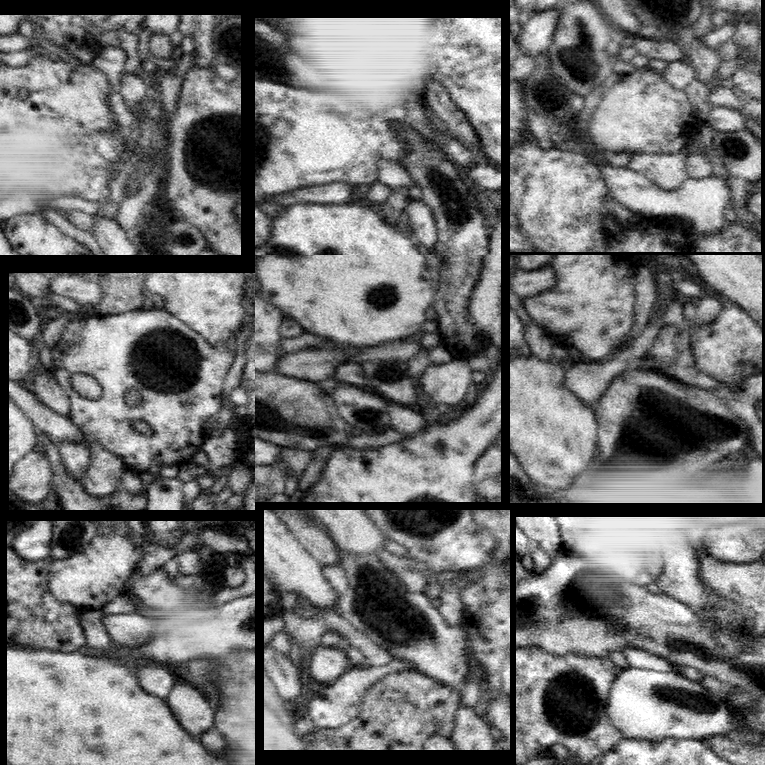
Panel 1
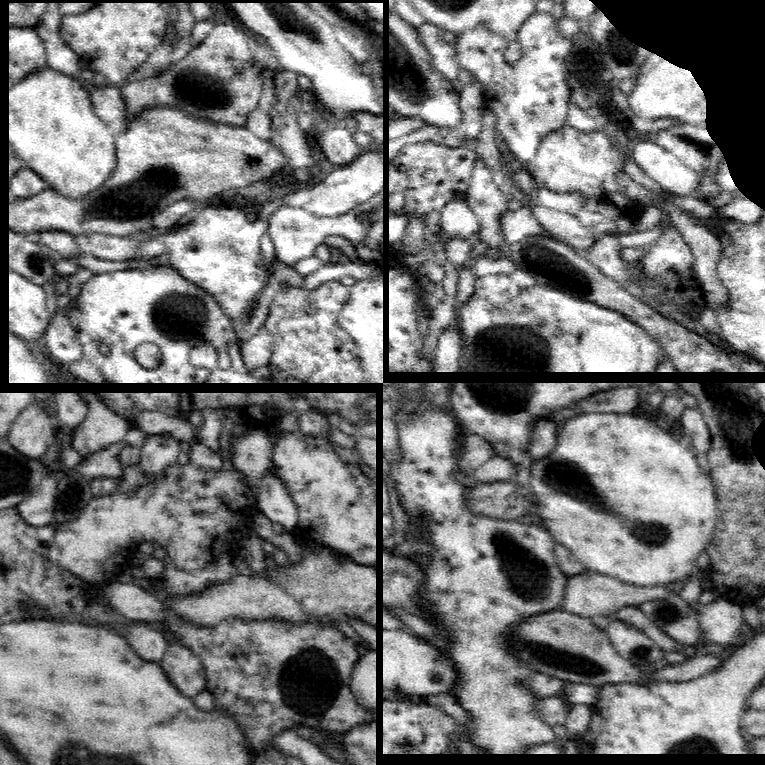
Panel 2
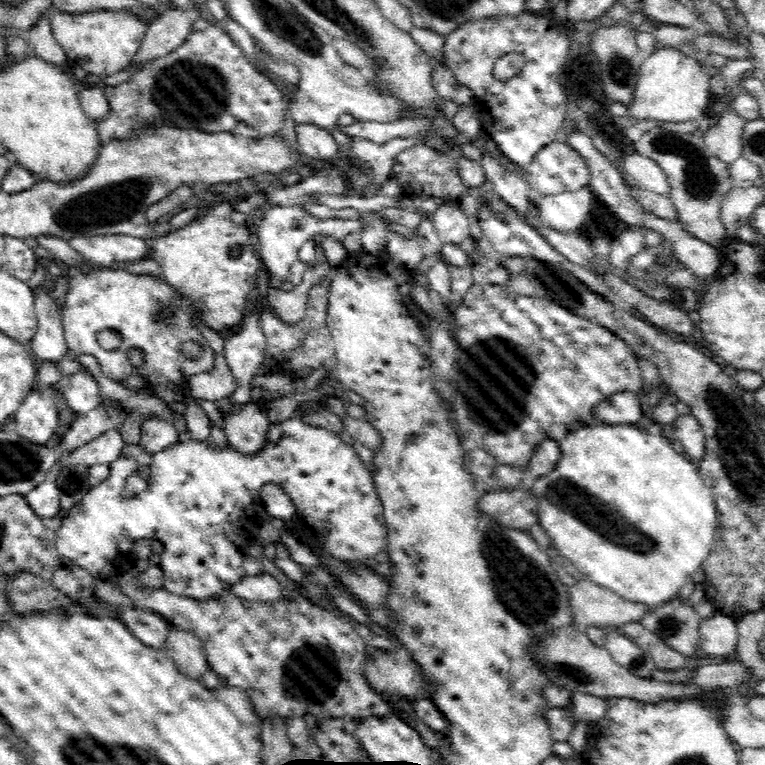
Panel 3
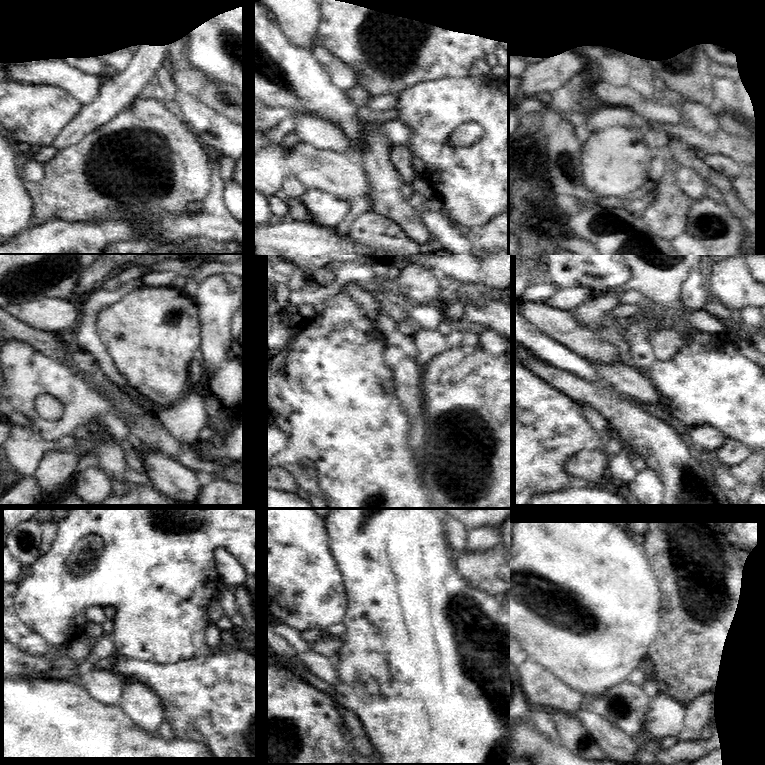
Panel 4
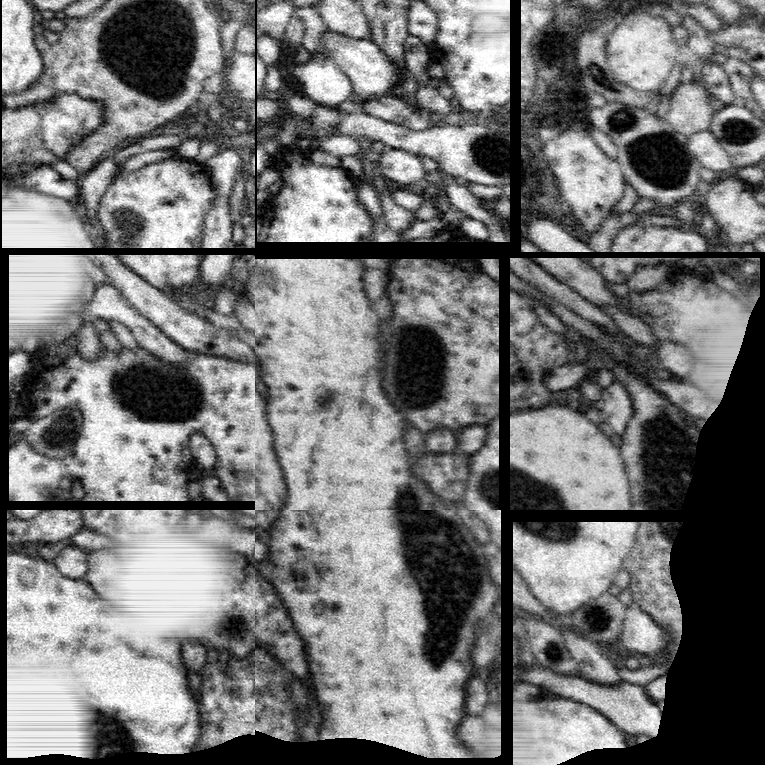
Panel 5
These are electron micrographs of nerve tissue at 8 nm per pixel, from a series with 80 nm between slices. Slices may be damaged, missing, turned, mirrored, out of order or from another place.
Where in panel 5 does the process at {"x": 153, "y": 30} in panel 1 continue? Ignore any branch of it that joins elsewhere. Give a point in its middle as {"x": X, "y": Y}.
{"x": 397, "y": 167}

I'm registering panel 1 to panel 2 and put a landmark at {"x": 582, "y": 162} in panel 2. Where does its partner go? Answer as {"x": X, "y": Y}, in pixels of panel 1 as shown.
{"x": 548, "y": 188}

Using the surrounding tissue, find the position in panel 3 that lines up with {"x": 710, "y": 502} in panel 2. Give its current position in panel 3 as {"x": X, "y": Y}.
{"x": 710, "y": 513}

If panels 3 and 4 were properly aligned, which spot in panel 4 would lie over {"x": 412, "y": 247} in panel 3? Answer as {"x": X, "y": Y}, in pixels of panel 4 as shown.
{"x": 380, "y": 312}

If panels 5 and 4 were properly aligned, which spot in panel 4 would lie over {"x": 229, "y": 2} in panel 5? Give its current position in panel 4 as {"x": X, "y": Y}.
{"x": 205, "y": 125}

